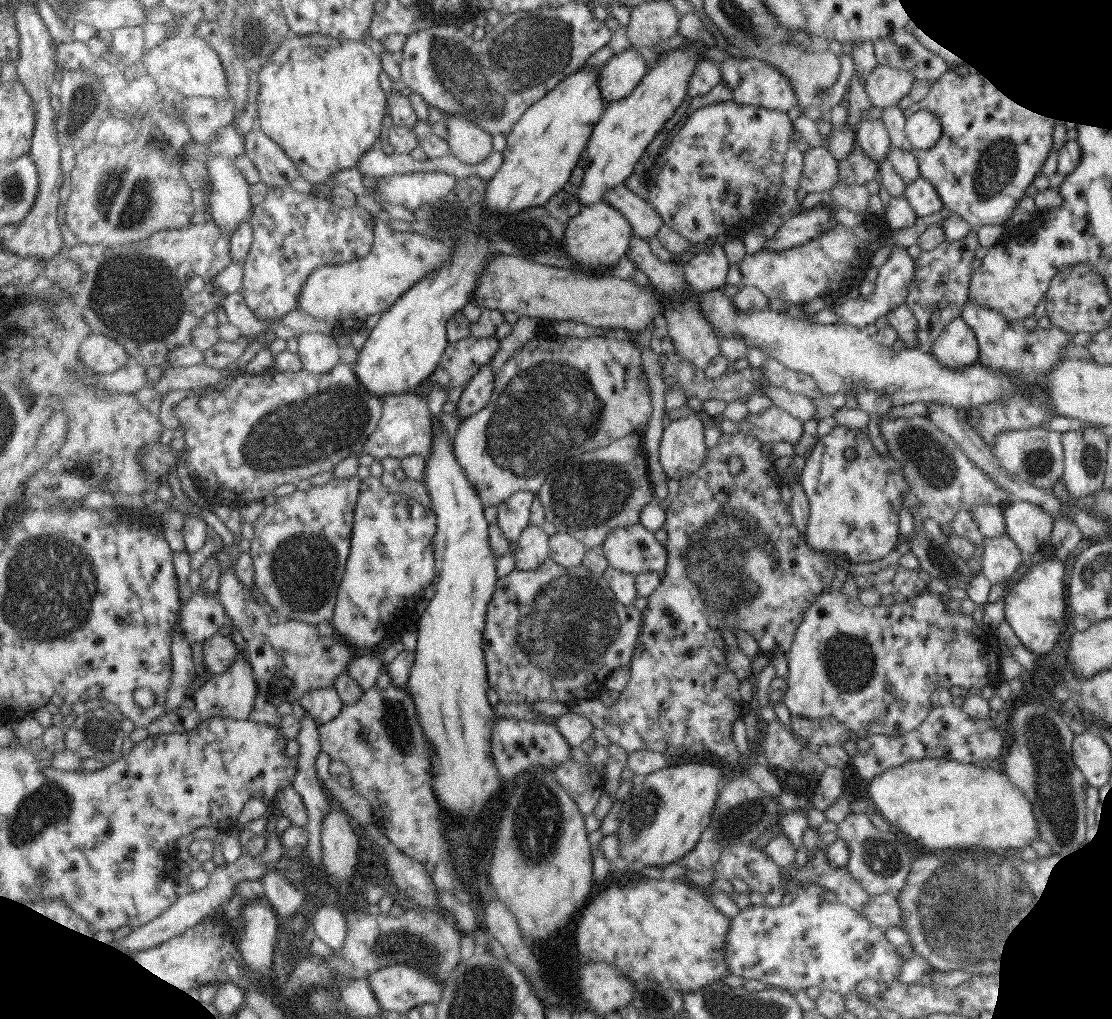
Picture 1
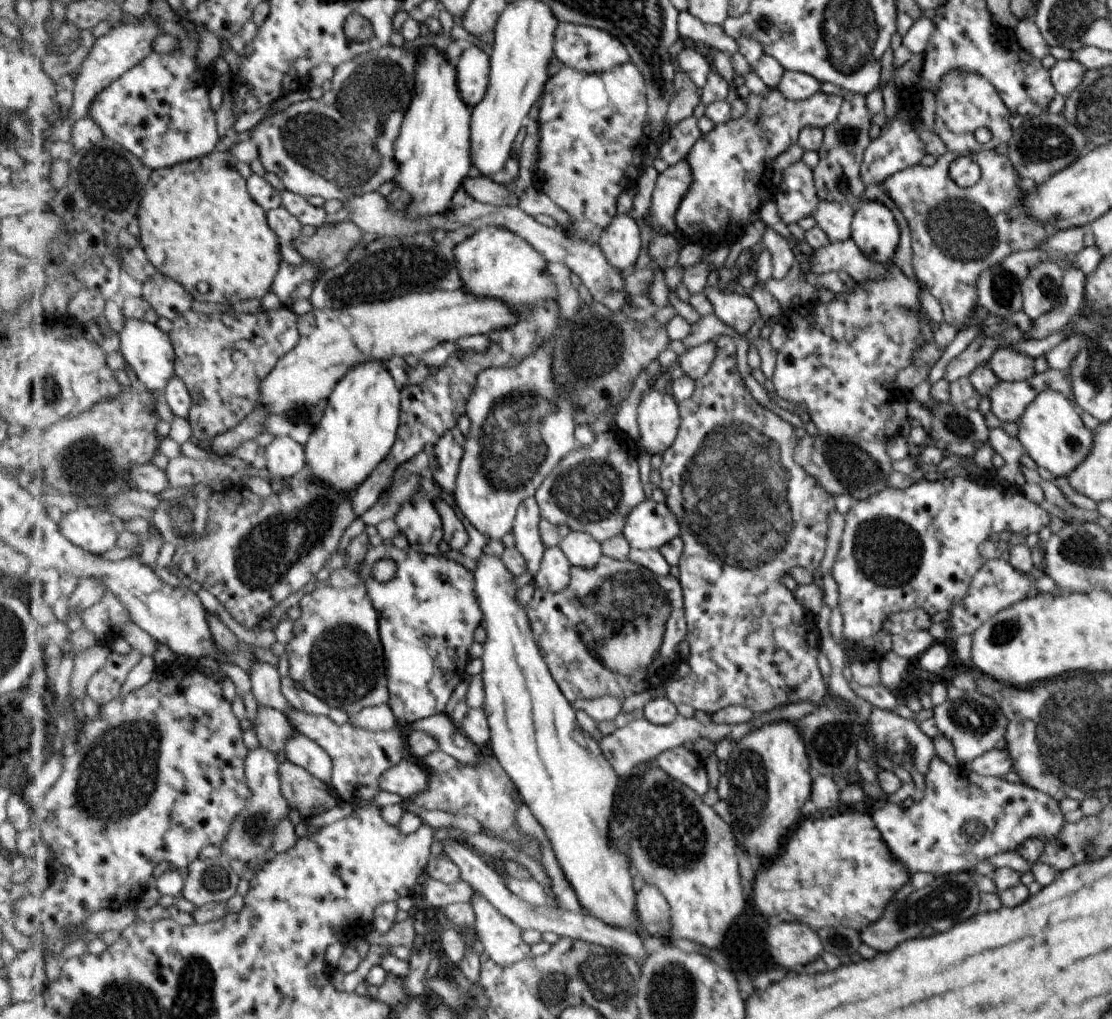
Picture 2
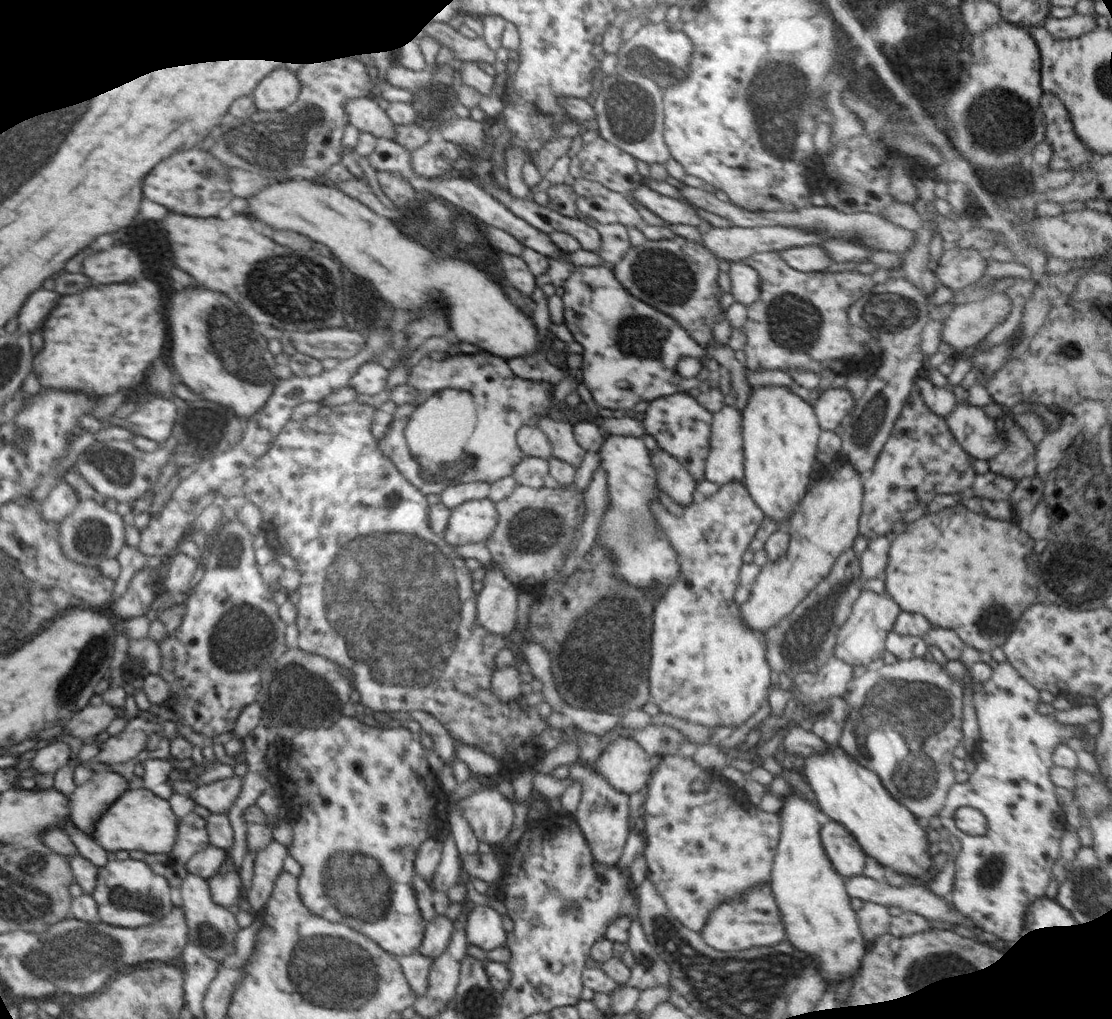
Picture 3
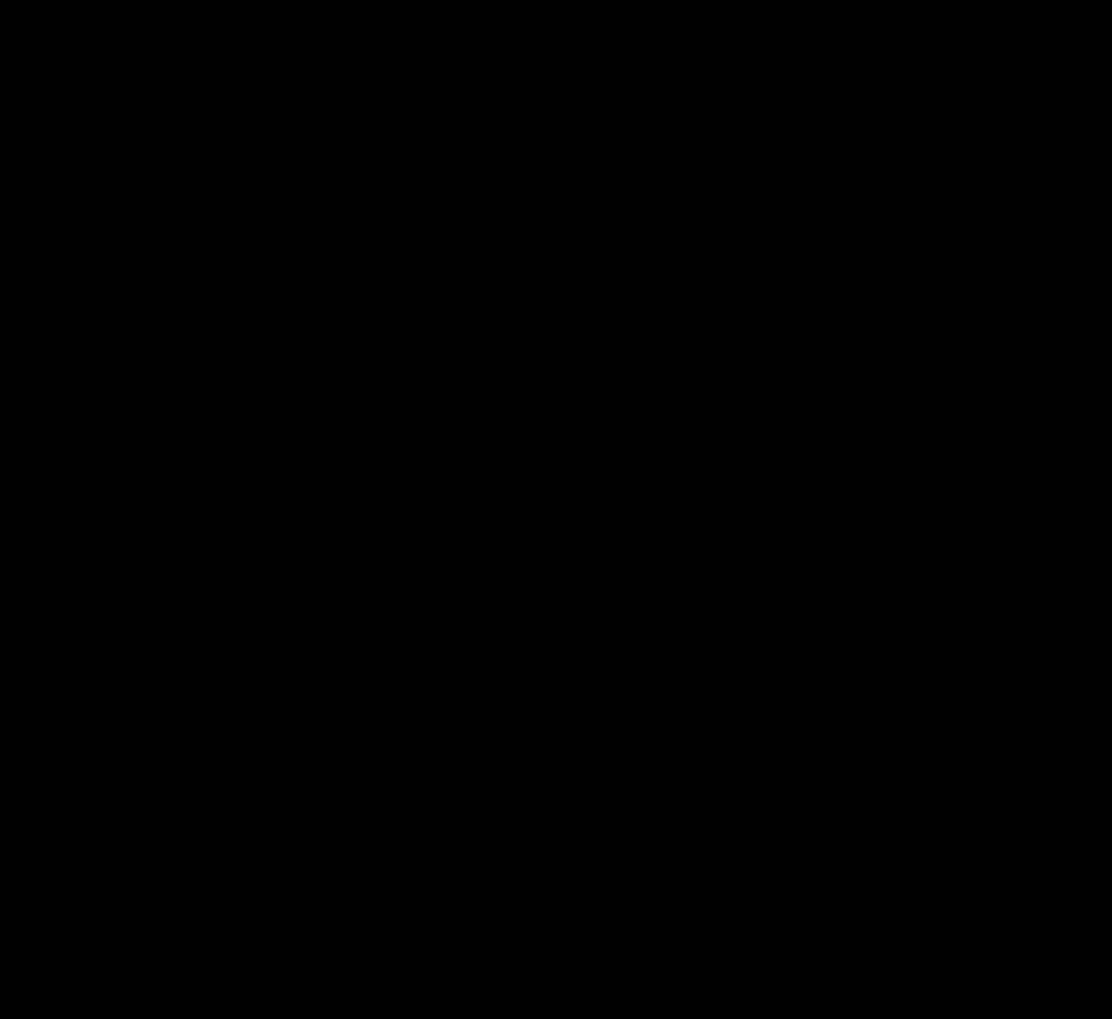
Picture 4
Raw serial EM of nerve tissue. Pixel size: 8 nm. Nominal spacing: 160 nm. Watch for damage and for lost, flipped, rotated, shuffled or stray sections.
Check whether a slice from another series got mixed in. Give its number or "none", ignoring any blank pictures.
none

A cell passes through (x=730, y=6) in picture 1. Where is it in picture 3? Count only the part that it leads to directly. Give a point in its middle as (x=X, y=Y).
(x=752, y=989)

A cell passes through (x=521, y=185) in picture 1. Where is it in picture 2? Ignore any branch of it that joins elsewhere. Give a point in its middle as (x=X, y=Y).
(x=435, y=149)

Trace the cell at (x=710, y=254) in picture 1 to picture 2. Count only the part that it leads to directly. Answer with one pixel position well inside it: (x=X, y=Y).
(x=622, y=241)

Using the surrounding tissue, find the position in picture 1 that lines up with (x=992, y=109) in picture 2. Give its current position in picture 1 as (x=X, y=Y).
(x=1107, y=294)

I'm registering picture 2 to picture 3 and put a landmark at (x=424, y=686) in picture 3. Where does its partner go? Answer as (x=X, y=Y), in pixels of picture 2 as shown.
(x=753, y=412)

